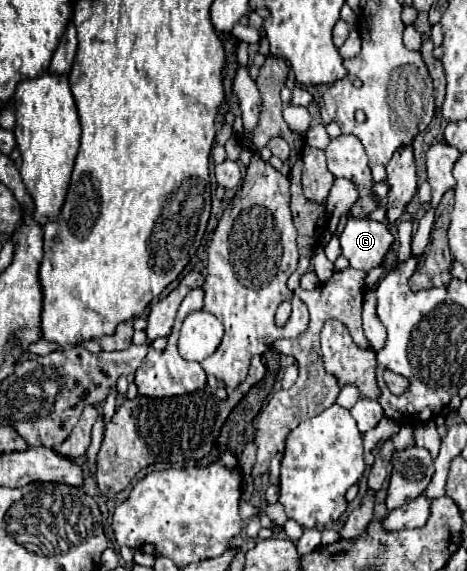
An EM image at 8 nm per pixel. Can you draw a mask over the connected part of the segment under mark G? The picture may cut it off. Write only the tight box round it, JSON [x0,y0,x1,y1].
[340,219,392,271]

